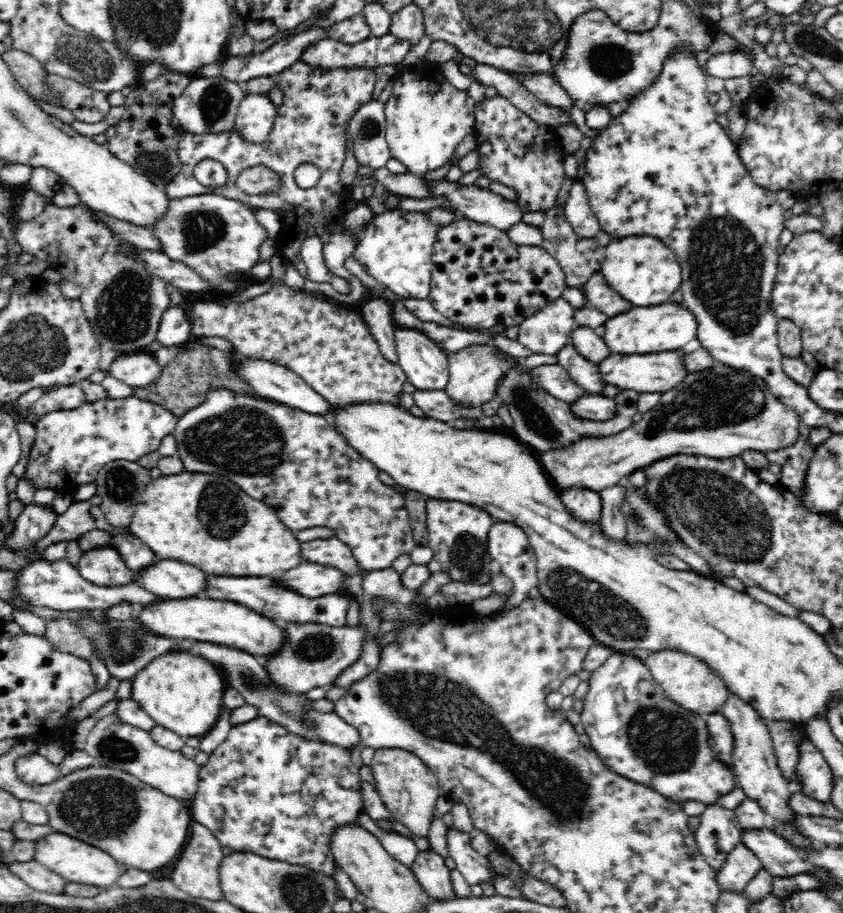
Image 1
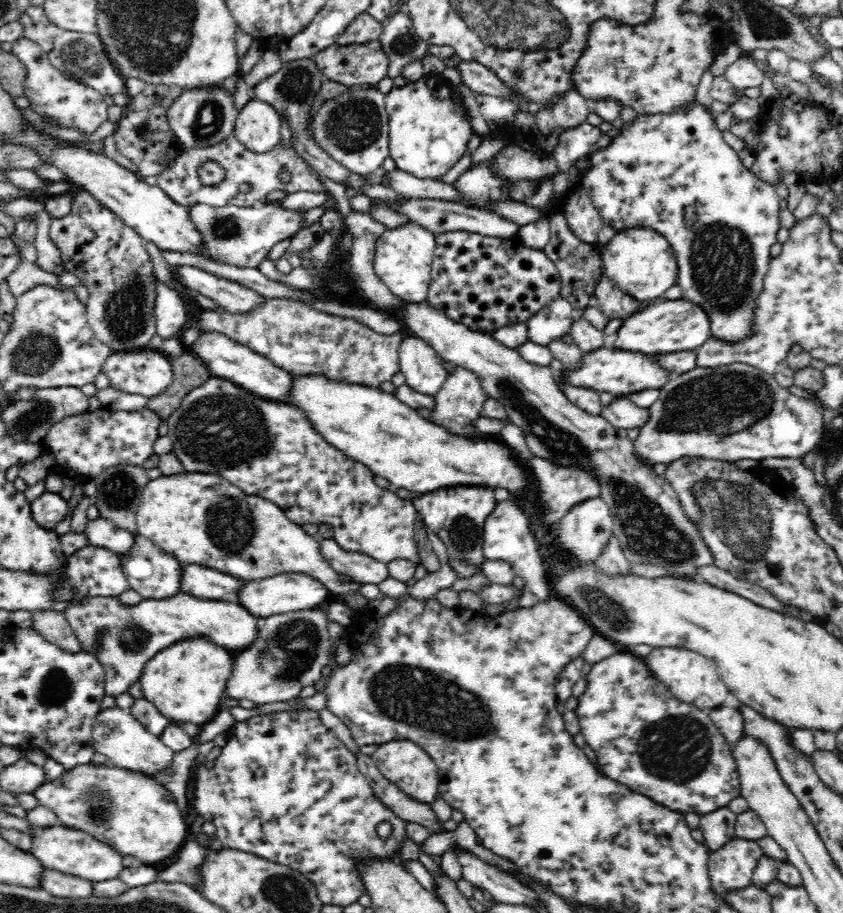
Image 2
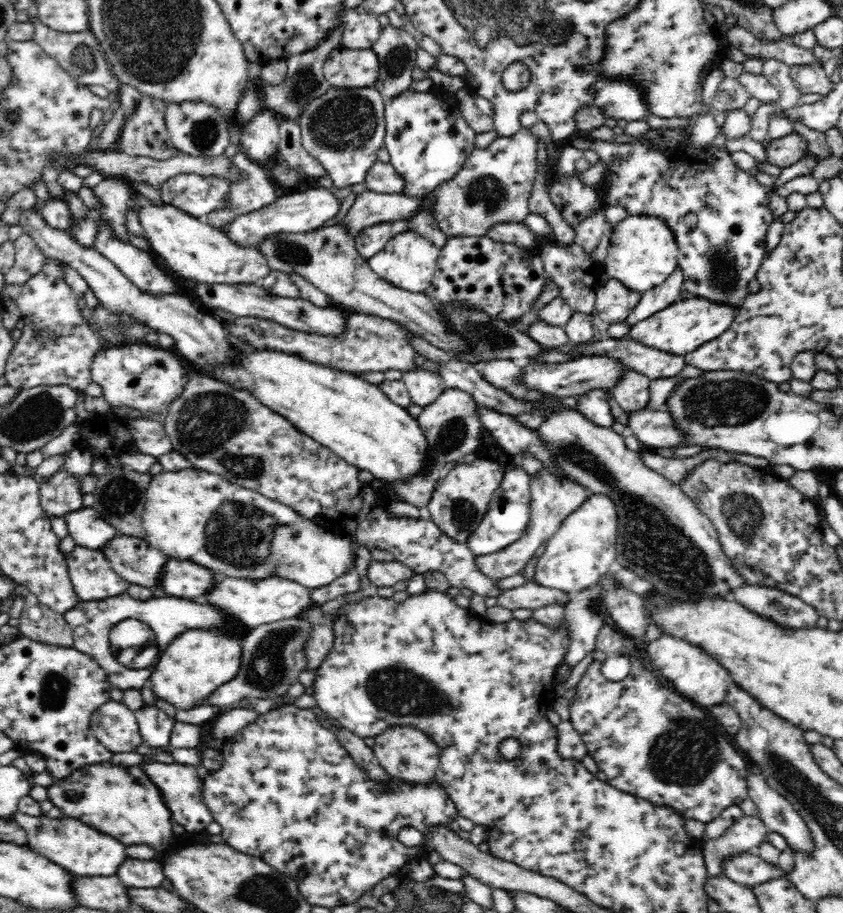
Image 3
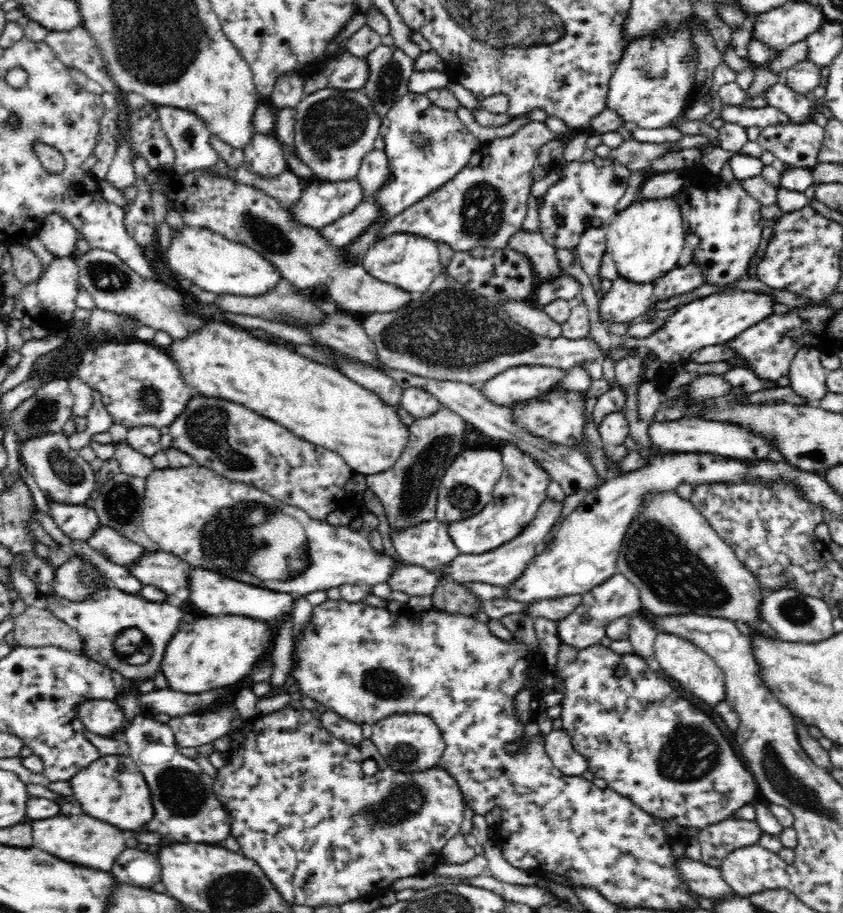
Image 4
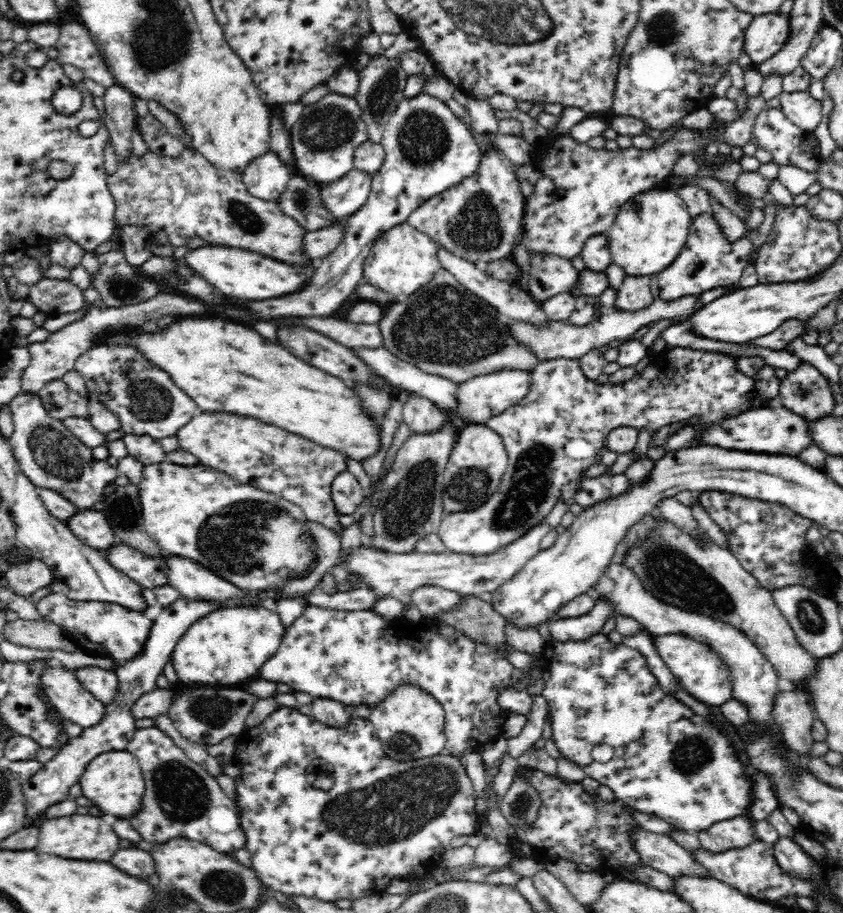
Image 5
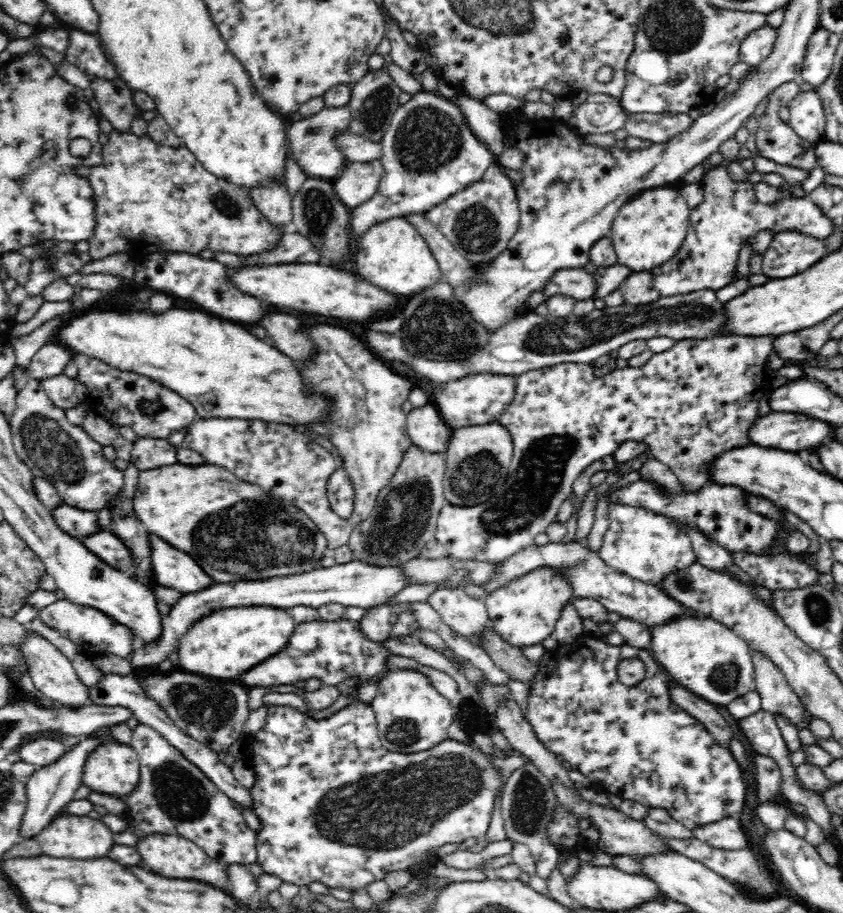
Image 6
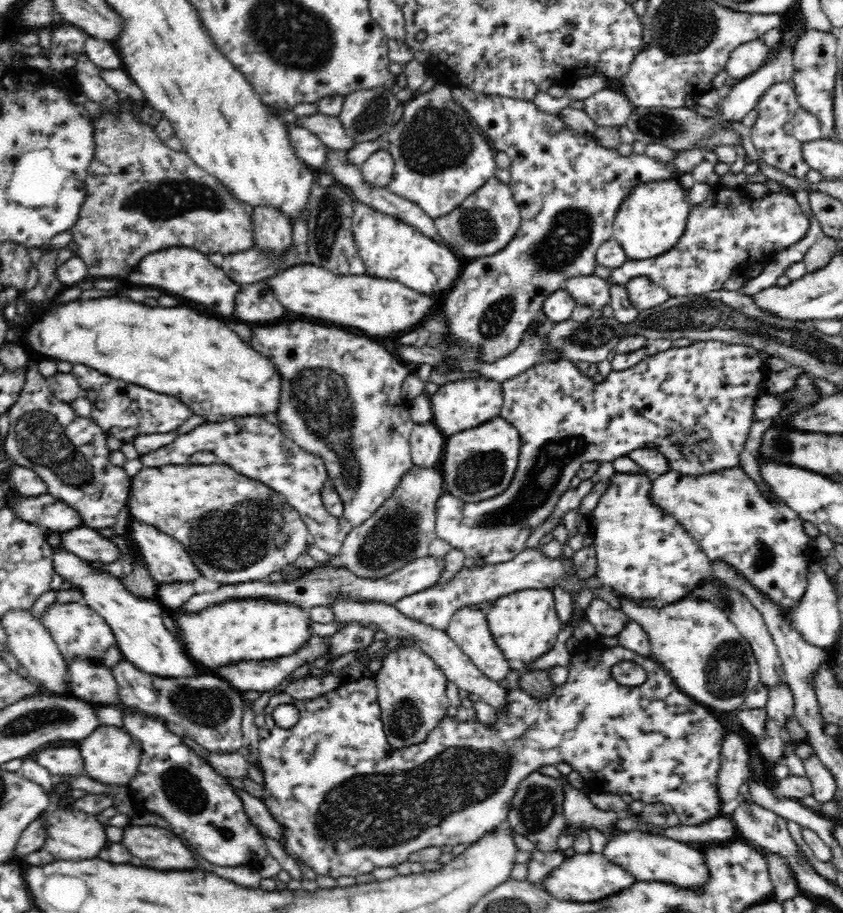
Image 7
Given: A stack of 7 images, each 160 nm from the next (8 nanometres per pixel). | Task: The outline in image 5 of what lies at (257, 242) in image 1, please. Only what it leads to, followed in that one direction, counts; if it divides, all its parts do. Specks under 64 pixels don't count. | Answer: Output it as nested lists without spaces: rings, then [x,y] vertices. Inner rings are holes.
[[[353,168],[339,180],[322,185],[320,197],[326,209],[342,221],[368,202],[372,182],[372,175]]]

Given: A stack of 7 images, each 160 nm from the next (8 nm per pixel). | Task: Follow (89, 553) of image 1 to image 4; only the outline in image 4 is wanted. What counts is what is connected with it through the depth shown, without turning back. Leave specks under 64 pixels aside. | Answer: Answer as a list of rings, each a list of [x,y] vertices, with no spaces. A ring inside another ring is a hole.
[[[76,555],[55,568],[52,591],[68,600],[84,600],[94,592],[88,585],[90,580],[92,580],[92,565],[82,563],[82,559]]]

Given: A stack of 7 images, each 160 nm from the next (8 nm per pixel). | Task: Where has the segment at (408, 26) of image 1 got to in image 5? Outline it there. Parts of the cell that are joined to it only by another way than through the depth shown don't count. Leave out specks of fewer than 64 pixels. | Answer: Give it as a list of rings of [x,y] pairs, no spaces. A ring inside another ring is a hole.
[[[383,53],[373,56],[370,63],[358,73],[358,90],[353,97],[362,109],[362,121],[366,123],[366,135],[372,142],[381,142],[385,125],[400,101],[405,98],[403,92],[408,77],[400,68],[398,58],[388,60]]]

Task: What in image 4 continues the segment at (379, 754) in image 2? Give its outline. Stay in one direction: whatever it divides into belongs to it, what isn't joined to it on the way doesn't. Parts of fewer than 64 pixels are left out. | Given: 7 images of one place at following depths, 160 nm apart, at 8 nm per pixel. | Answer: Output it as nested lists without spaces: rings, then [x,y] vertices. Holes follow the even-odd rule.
[[[396,712],[372,725],[372,737],[387,763],[400,772],[416,772],[437,766],[445,749],[445,740],[436,721],[424,712]]]

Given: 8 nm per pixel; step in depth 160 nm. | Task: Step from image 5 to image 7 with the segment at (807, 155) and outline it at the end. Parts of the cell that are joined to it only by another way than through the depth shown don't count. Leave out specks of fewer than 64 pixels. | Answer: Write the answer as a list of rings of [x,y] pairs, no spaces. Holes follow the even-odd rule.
[[[786,82],[770,84],[758,100],[758,104],[754,106],[758,118],[750,126],[749,132],[756,152],[762,161],[780,170],[783,174],[794,176],[806,182],[806,176],[808,176],[810,168],[802,157],[801,142],[794,138],[793,134],[784,133],[784,128],[782,128],[786,122],[791,122],[799,107],[796,91],[790,84]]]

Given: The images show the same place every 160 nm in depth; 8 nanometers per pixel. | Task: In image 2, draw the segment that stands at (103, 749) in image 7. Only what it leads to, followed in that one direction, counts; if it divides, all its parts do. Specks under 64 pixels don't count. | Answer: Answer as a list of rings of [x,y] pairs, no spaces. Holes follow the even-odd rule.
[[[85,764],[71,768],[54,779],[45,782],[34,793],[38,803],[55,812],[64,825],[83,830],[115,848],[120,854],[136,856],[137,862],[152,865],[172,856],[188,838],[186,825],[180,807],[172,794],[152,776],[133,770],[109,765]]]

